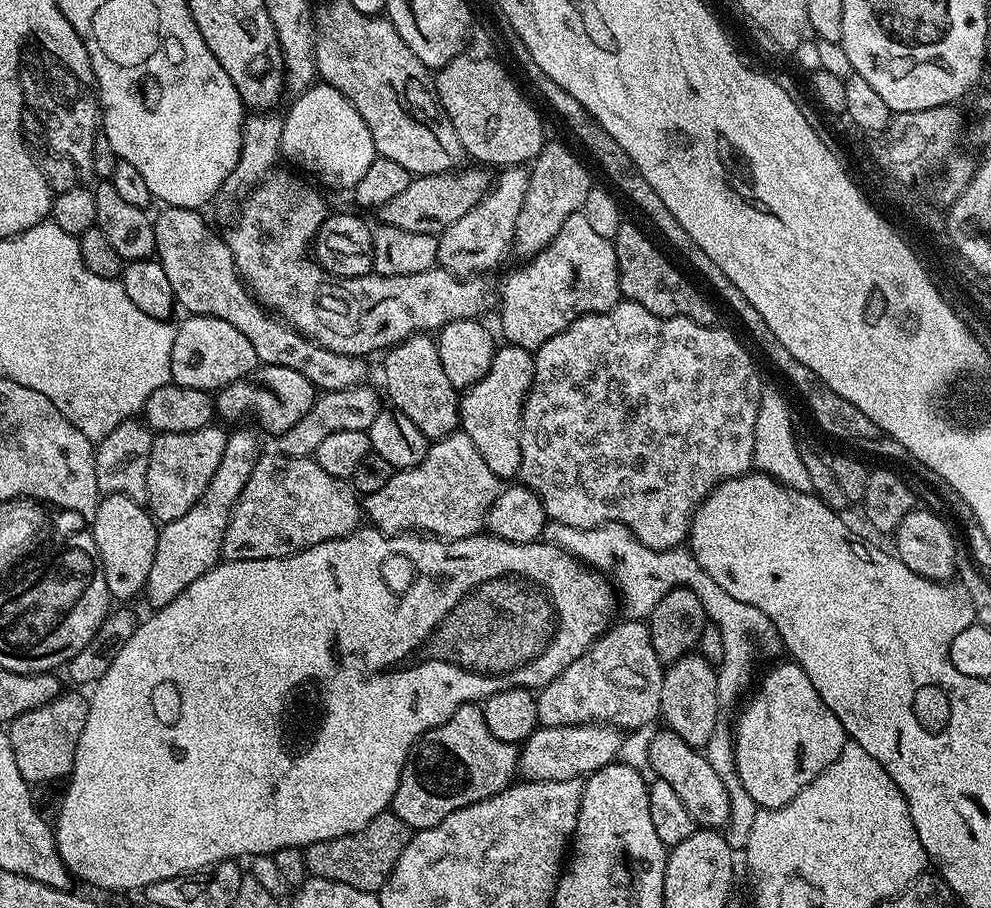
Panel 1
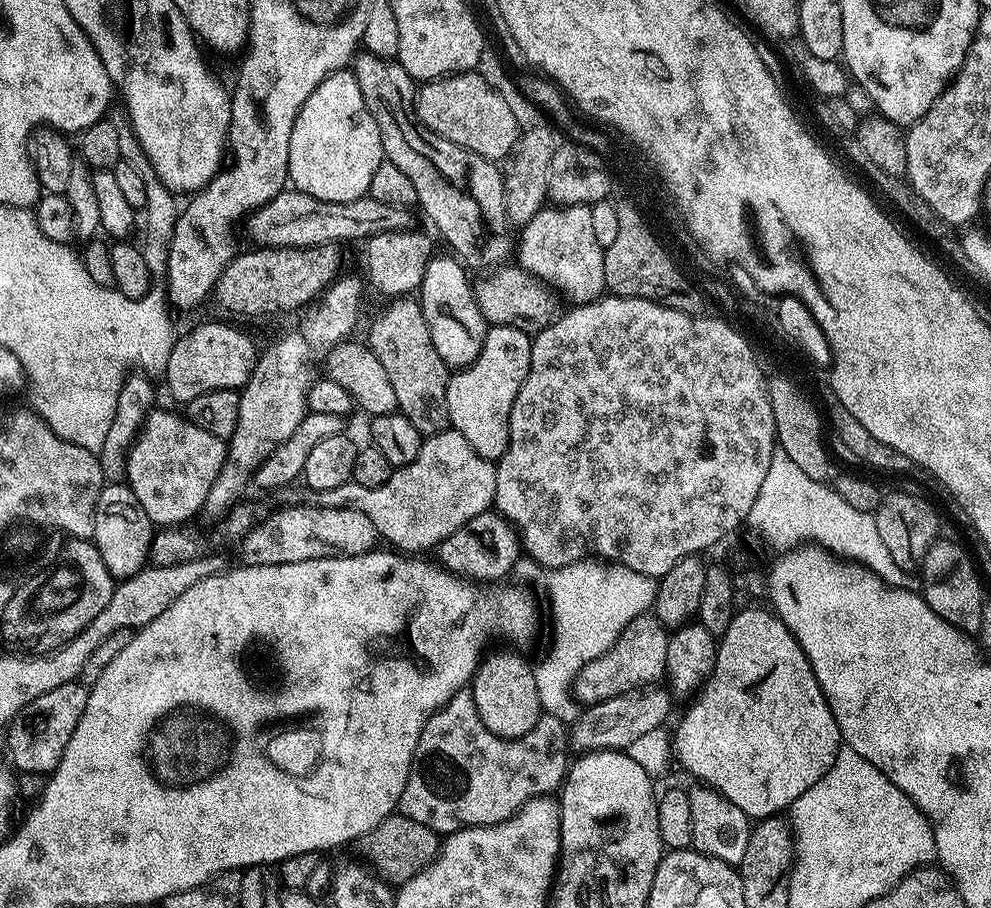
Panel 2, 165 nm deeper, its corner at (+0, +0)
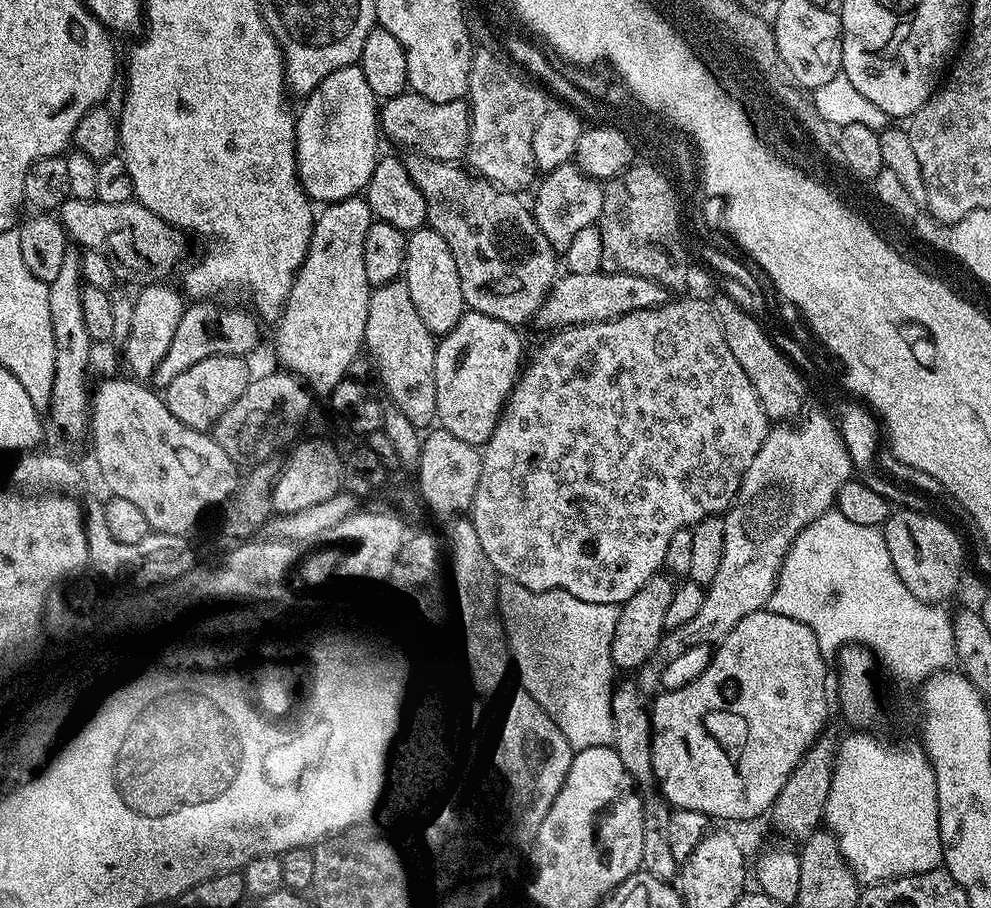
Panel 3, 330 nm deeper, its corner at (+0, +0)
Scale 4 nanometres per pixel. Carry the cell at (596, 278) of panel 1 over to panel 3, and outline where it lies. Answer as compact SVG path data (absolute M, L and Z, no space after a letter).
M572 162L543 173L542 179L535 185L535 192L536 197L530 200L532 217L538 222L540 232L546 234L546 242L557 250L568 248L574 234L583 228L593 227L602 214L604 189L601 181L587 176Z

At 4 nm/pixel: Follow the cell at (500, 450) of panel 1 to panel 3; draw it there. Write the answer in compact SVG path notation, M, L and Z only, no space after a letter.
M468 310L458 322L458 326L454 326L454 330L439 337L434 362L434 382L438 386L436 420L439 427L454 434L454 438L462 438L462 442L483 446L494 434L500 413L504 411L522 372L520 359L524 356L524 340L516 332L519 331L513 325L498 318Z

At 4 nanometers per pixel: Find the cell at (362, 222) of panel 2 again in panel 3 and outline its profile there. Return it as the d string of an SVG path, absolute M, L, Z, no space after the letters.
M69 198L60 205L58 219L67 235L80 246L105 252L121 269L129 268L140 276L148 276L144 278L159 277L156 275L178 263L184 252L185 233L135 199L102 202Z

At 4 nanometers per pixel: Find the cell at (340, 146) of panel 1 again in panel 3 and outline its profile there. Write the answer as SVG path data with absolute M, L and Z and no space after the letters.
M359 63L334 70L334 74L322 78L322 82L301 104L304 105L298 108L298 115L296 116L296 171L300 173L300 183L304 185L304 191L308 193L308 199L313 202L319 202L321 205L326 205L345 200L351 196L361 195L367 189L370 174L374 174L374 166L378 159L378 153L381 151L379 148L382 133L378 123L378 101L374 90L370 90L370 85L366 82L366 74L362 74Z

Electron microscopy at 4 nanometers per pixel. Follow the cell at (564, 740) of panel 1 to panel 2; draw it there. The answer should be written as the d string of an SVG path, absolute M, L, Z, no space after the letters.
M641 686L635 692L618 694L614 698L591 705L571 729L571 743L575 747L577 744L581 753L626 750L632 742L644 737L650 730L664 728L668 724L668 715L672 712L673 693L667 687L660 687Z

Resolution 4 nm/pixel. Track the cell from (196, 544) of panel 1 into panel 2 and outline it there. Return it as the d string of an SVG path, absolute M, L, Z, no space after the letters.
M337 275L319 299L303 313L305 316L300 328L278 337L265 352L263 349L257 355L254 370L240 392L238 426L226 442L224 465L222 470L218 470L214 486L210 486L207 511L223 514L237 503L245 495L243 492L248 484L250 488L260 463L278 450L278 446L298 430L298 422L308 415L308 395L318 379L312 364L319 360L321 363L337 344L355 333L352 331L360 320L360 299L364 296L364 288L366 292L365 281L361 277L360 280L356 276Z

